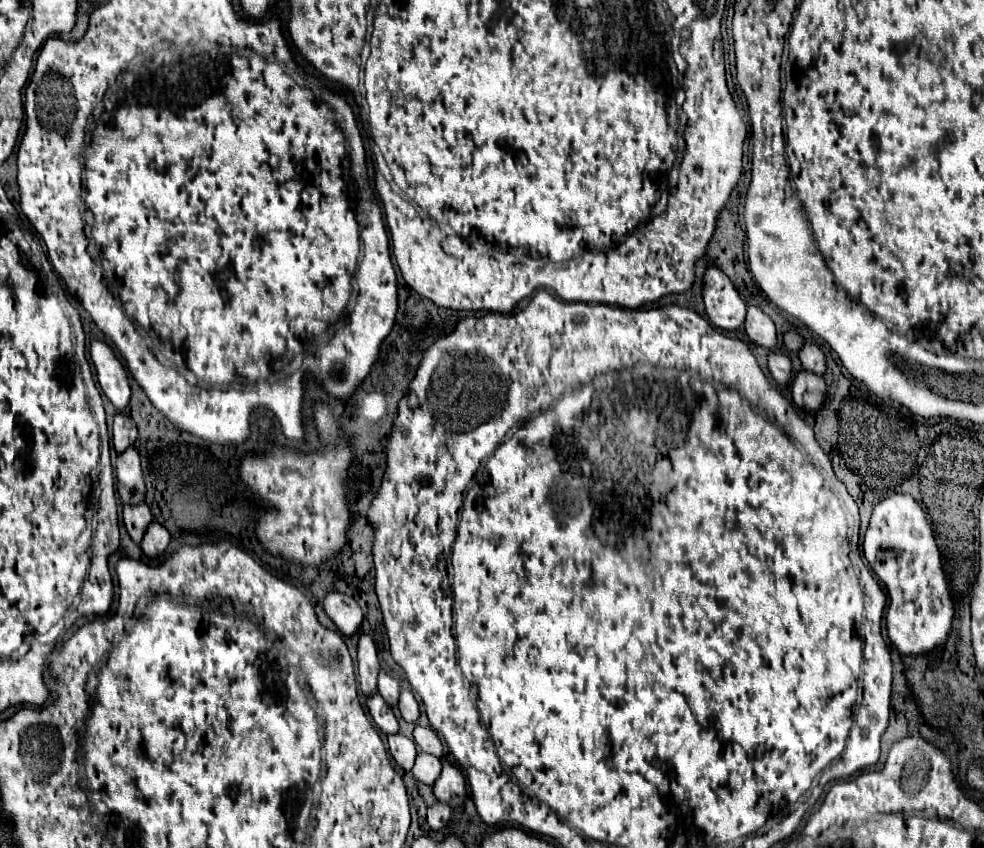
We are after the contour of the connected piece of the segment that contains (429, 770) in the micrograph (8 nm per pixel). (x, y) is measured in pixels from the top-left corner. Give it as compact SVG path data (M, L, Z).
M419 752L417 754L417 760L415 760L415 766L413 766L413 776L423 782L423 784L433 784L439 774L441 774L441 760L431 756L431 754L425 754L425 752Z

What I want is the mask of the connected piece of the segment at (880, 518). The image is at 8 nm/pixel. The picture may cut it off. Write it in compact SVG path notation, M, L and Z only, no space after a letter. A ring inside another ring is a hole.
M895 494L875 506L863 540L863 556L889 594L885 626L899 654L925 656L943 648L951 634L955 604L933 530L913 496ZM883 536L891 540L883 540Z

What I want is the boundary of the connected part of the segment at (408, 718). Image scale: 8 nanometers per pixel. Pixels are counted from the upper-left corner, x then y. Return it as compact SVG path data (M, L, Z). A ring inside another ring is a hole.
M403 688L401 690L401 696L399 696L399 712L401 712L401 718L405 722L417 722L417 718L419 718L419 704L415 700L415 694L409 688Z

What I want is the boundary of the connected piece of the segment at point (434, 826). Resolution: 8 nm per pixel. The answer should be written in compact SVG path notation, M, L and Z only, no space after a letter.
M435 802L433 806L427 808L427 822L431 830L441 830L447 824L449 816L451 816L451 808L443 802Z

